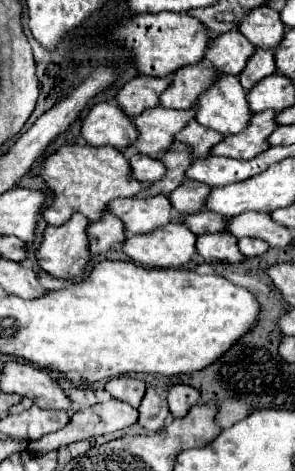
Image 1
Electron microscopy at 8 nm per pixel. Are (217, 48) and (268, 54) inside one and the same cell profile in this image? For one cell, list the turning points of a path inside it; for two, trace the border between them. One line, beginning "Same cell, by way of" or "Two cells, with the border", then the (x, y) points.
Two cells, with the border (238, 77), (241, 73), (241, 70), (246, 66), (248, 59), (251, 57), (251, 54), (254, 54), (256, 47)

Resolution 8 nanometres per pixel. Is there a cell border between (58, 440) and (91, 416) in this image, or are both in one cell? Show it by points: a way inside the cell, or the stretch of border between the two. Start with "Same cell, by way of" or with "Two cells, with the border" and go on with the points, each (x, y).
Same cell, by way of (74, 429)

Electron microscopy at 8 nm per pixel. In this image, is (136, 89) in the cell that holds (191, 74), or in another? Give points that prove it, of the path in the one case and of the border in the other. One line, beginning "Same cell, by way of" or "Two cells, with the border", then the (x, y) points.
Two cells, with the border (159, 106), (159, 94), (162, 94), (163, 90), (166, 90), (167, 86), (170, 85), (170, 80), (168, 78)

